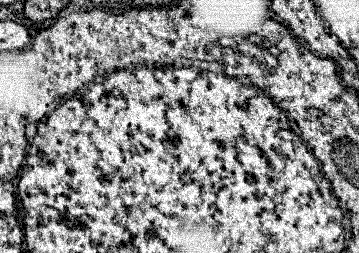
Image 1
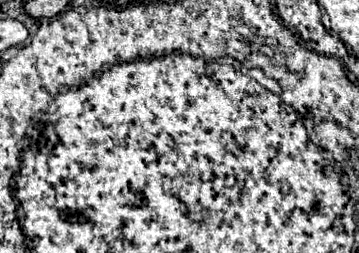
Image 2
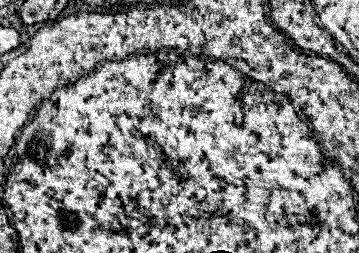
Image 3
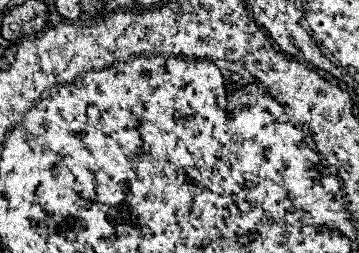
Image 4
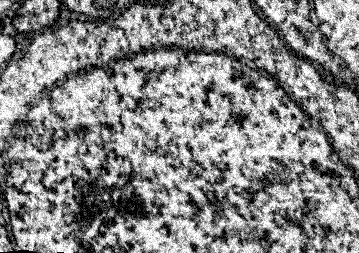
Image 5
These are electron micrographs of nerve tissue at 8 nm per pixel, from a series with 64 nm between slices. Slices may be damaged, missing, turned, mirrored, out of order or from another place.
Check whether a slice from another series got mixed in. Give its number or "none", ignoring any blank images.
none

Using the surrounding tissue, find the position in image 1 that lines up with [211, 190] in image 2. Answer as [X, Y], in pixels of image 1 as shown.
[208, 194]

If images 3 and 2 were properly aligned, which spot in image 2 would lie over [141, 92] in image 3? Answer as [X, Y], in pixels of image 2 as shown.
[151, 92]

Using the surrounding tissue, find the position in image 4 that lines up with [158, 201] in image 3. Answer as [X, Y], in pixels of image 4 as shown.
[149, 209]

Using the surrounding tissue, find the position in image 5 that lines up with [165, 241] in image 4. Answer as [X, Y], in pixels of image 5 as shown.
[169, 231]

